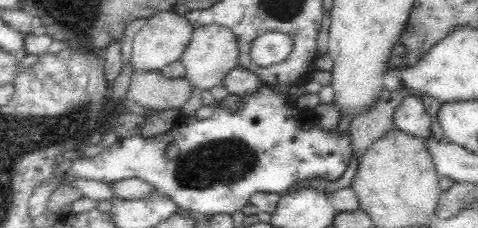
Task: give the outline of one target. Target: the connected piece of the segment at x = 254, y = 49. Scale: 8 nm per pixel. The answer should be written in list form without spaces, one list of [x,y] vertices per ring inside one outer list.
[[[268,31],[251,43],[250,59],[260,67],[287,62],[292,47],[293,40],[287,34]]]

